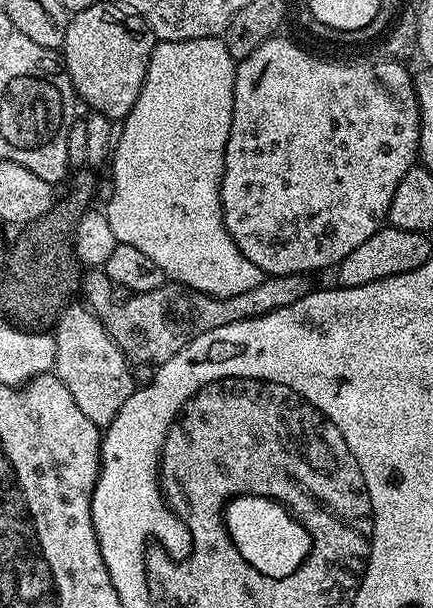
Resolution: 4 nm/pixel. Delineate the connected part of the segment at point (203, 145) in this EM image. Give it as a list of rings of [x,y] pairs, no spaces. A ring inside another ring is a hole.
[[[222,37],[181,40],[180,42],[156,41],[141,92],[131,111],[127,113],[126,118],[122,119],[125,124],[125,133],[121,135],[121,144],[113,151],[113,157],[109,162],[111,196],[106,199],[105,213],[118,244],[129,244],[129,248],[137,248],[143,255],[149,256],[149,260],[153,260],[153,264],[157,264],[157,268],[161,268],[161,272],[170,281],[180,282],[182,286],[192,286],[194,290],[209,294],[213,298],[241,296],[241,292],[249,292],[249,288],[257,288],[257,284],[261,284],[265,277],[263,270],[257,268],[257,264],[253,264],[253,260],[249,260],[249,256],[245,256],[241,248],[237,248],[233,236],[229,236],[221,208],[223,161],[225,160],[225,144],[229,140],[229,128],[233,120],[236,69],[237,62],[226,51]]]

